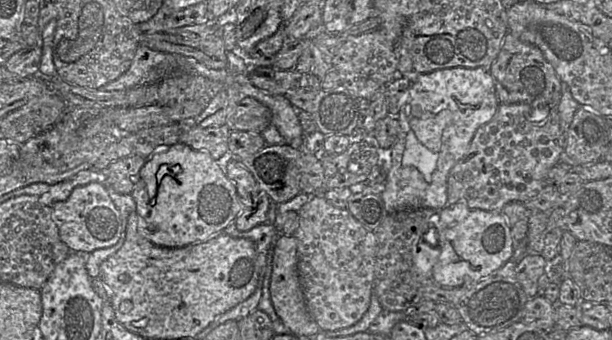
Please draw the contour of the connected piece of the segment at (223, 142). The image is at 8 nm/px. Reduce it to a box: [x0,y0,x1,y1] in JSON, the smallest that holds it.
[180,125,230,160]

